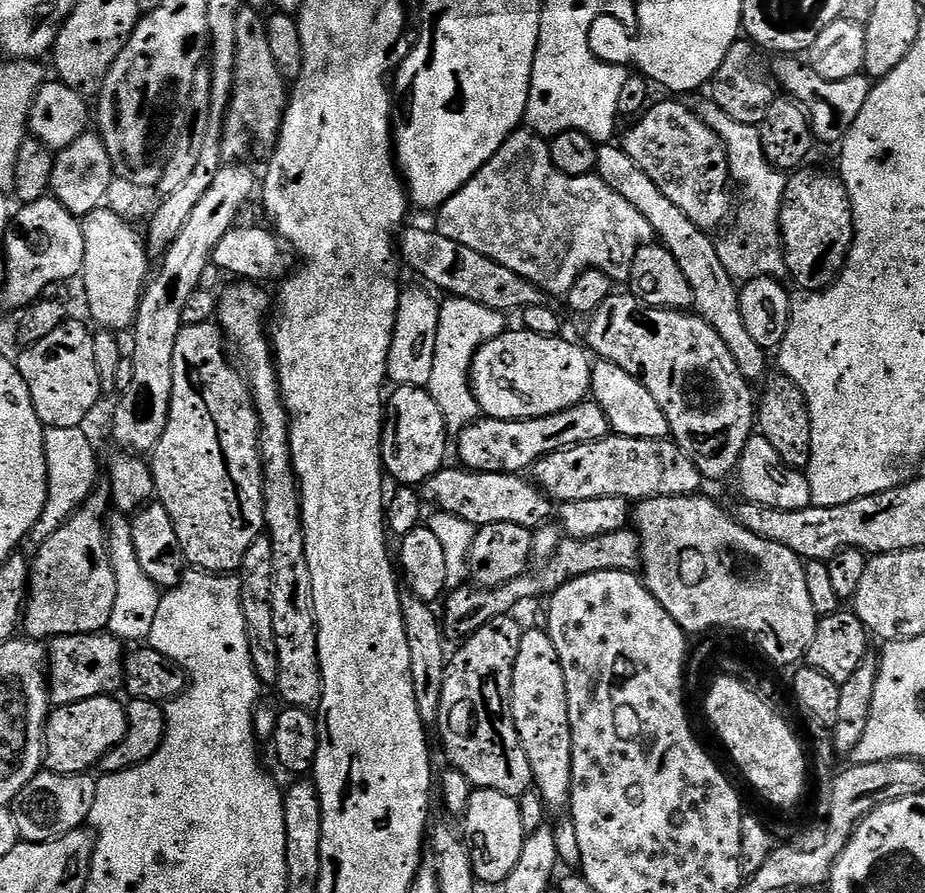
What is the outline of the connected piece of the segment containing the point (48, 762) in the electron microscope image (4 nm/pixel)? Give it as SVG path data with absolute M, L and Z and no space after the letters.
M105 694L98 698L86 698L86 702L74 702L73 704L62 704L51 709L46 731L44 734L44 762L47 771L67 776L78 776L95 769L100 760L126 734L128 725L128 710L123 703L116 701L117 697Z

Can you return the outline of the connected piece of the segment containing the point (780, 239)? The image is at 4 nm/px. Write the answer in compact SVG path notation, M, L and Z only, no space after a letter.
M704 94L691 97L690 107L694 114L710 126L724 143L728 172L732 176L733 185L738 186L738 192L744 195L744 201L739 201L738 211L731 225L732 236L719 237L716 249L718 258L722 258L722 266L737 282L774 276L784 278L788 276L788 267L784 257L784 235L780 233L780 211L784 201L784 191L788 185L788 176L766 158L762 150L762 138L757 126L746 126L746 122L734 122L726 110L722 110L716 103Z

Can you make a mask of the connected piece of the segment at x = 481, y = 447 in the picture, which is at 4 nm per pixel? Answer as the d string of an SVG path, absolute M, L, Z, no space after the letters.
M594 402L575 404L558 414L539 416L533 420L493 420L481 418L466 426L458 434L454 448L460 451L459 463L474 472L523 473L537 464L543 456L589 444L609 435L608 419L602 414L602 406Z

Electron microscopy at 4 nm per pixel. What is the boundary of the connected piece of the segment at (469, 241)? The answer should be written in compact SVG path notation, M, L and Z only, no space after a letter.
M531 130L513 132L512 136L506 138L503 146L496 151L494 158L490 158L490 162L486 162L486 166L482 166L482 170L478 170L478 174L474 174L474 178L470 178L470 182L466 182L466 186L462 186L462 190L458 190L445 204L440 205L438 209L440 217L434 221L435 227L442 234L446 234L446 238L454 238L454 242L462 242L462 246L470 246L470 250L478 250L478 254L486 254L486 258L494 258L494 262L498 262L498 266L506 266L506 270L514 270L514 274L522 274L522 278L534 282L552 298L563 297L572 289L574 282L578 282L582 273L587 272L590 268L597 268L598 271L604 272L613 282L631 281L632 263L636 257L636 251L651 245L654 240L650 222L646 222L646 218L642 218L642 214L638 214L638 210L634 210L634 206L630 206L630 202L626 202L626 198L622 198L622 194L610 190L610 186L606 186L606 182L602 182L599 176L562 174L562 170L558 170L558 166L554 166L554 162L550 158L548 145L549 141L545 137L538 136Z

